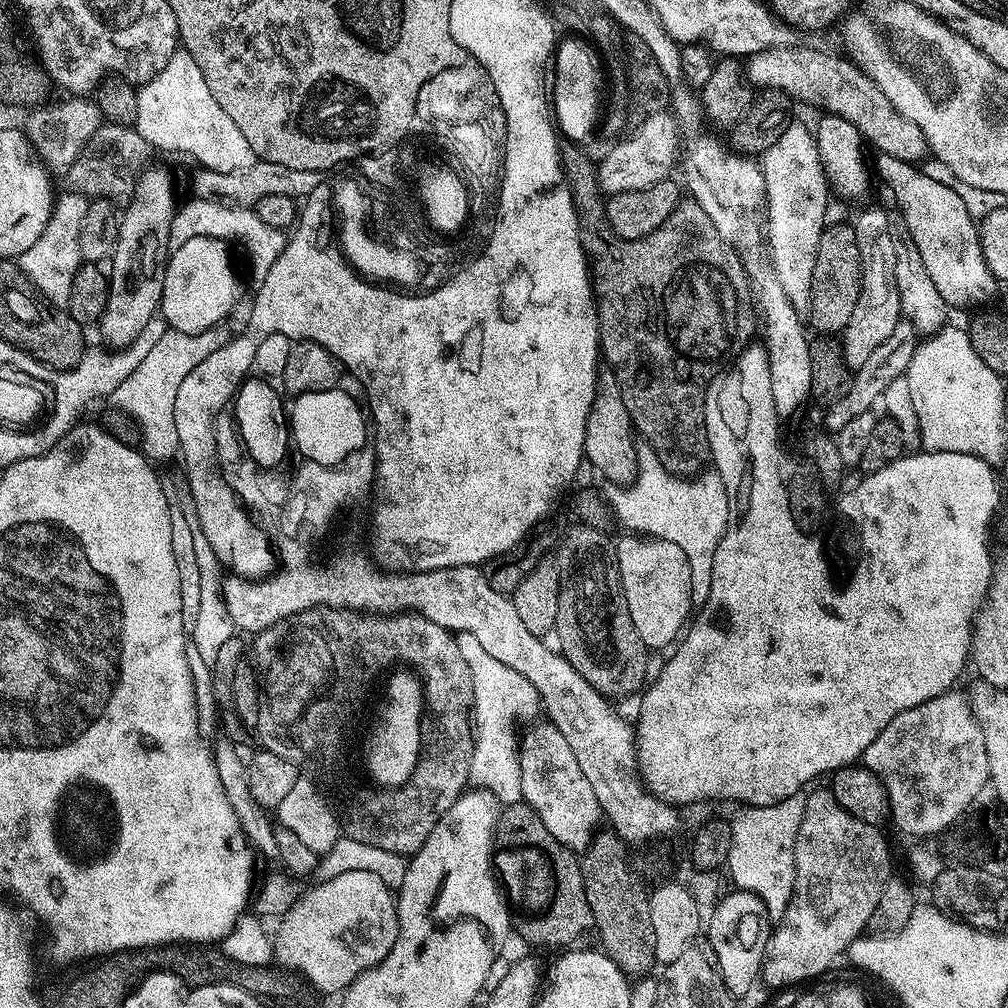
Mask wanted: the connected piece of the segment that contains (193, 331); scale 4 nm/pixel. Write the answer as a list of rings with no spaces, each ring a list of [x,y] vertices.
[[[196,237],[169,255],[158,312],[173,333],[184,338],[196,336],[199,332],[210,331],[231,314],[236,304],[236,272],[224,248],[227,248],[225,241]]]

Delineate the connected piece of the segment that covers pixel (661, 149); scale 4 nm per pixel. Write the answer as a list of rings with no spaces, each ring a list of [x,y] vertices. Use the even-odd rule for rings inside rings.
[[[671,111],[650,114],[646,122],[624,139],[620,146],[611,151],[611,155],[598,164],[600,186],[605,193],[642,190],[654,186],[660,180],[673,175],[672,167],[677,167],[678,153],[682,148],[682,133]]]

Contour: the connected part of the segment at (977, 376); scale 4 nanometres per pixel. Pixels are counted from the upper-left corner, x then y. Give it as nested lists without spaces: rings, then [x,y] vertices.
[[[945,326],[921,339],[906,373],[925,452],[965,452],[993,458],[1004,452],[1004,388],[1001,377],[978,358],[963,327]]]

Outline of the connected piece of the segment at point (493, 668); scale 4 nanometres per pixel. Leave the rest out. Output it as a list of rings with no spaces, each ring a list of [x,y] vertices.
[[[465,632],[455,633],[456,641],[458,642],[458,650],[462,651],[464,657],[467,657],[468,663],[472,667],[472,672],[476,675],[476,700],[479,703],[479,726],[480,726],[480,746],[476,751],[476,761],[475,767],[472,770],[472,775],[470,777],[471,783],[476,785],[479,788],[485,788],[488,792],[493,792],[494,795],[498,797],[501,802],[501,805],[510,806],[508,804],[520,804],[522,797],[520,794],[520,752],[518,749],[518,732],[515,732],[514,728],[516,726],[516,715],[520,712],[520,707],[527,702],[528,699],[533,699],[534,693],[530,682],[526,682],[526,678],[522,678],[522,674],[518,674],[514,670],[510,670],[510,666],[502,666],[502,662],[498,662],[494,658],[490,658],[486,654],[486,650],[482,650],[482,646],[478,646],[478,638],[474,638],[474,634],[466,634]]]

